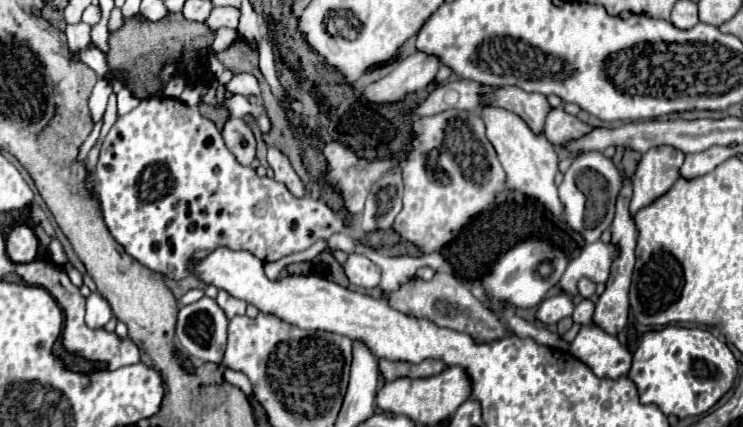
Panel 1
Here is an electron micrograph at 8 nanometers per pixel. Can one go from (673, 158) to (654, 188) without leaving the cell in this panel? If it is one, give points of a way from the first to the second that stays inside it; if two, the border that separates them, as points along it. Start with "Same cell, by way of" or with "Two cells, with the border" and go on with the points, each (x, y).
Same cell, by way of (658, 173)

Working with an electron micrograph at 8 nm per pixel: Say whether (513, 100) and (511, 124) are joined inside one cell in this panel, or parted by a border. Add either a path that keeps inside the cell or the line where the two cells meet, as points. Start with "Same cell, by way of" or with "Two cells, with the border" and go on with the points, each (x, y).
Two cells, with the border (482, 106), (496, 105), (497, 107), (503, 107), (507, 111), (512, 111), (527, 123), (533, 133), (537, 135), (543, 134)

